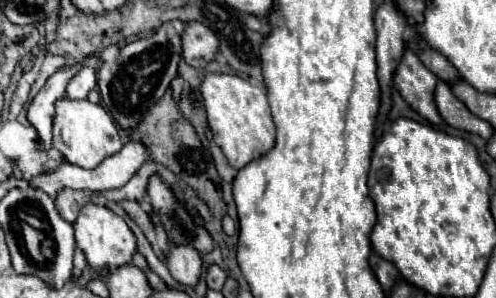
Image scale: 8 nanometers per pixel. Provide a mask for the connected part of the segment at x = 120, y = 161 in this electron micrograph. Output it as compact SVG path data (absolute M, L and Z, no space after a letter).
M126 140L124 142L124 146L122 146L122 150L118 152L118 154L114 154L114 156L108 156L98 168L94 168L94 170L84 170L84 168L80 168L80 166L72 166L72 164L68 164L68 162L64 162L64 164L60 164L58 168L54 168L54 170L48 170L48 172L44 172L44 174L40 174L40 176L32 176L30 180L28 180L28 186L30 188L40 188L40 190L44 190L46 194L50 194L52 198L56 198L56 194L60 192L60 190L64 190L64 188L74 188L74 190L88 190L88 192L102 192L102 190L110 190L110 188L120 188L120 186L124 186L134 174L136 174L136 170L148 160L148 148L144 146L144 142L136 142L136 140Z

